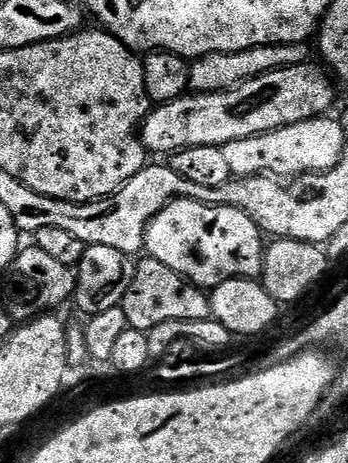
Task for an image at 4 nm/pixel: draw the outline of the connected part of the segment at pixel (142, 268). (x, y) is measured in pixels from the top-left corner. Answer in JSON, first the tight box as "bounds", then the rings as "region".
{"bounds":[120,257,211,333],"region":[[[142,257],[138,261],[135,267],[133,264],[120,304],[124,309],[127,327],[149,333],[164,321],[200,321],[211,318],[210,296],[198,284],[191,283],[180,273],[168,269],[168,265],[155,259]]]}

